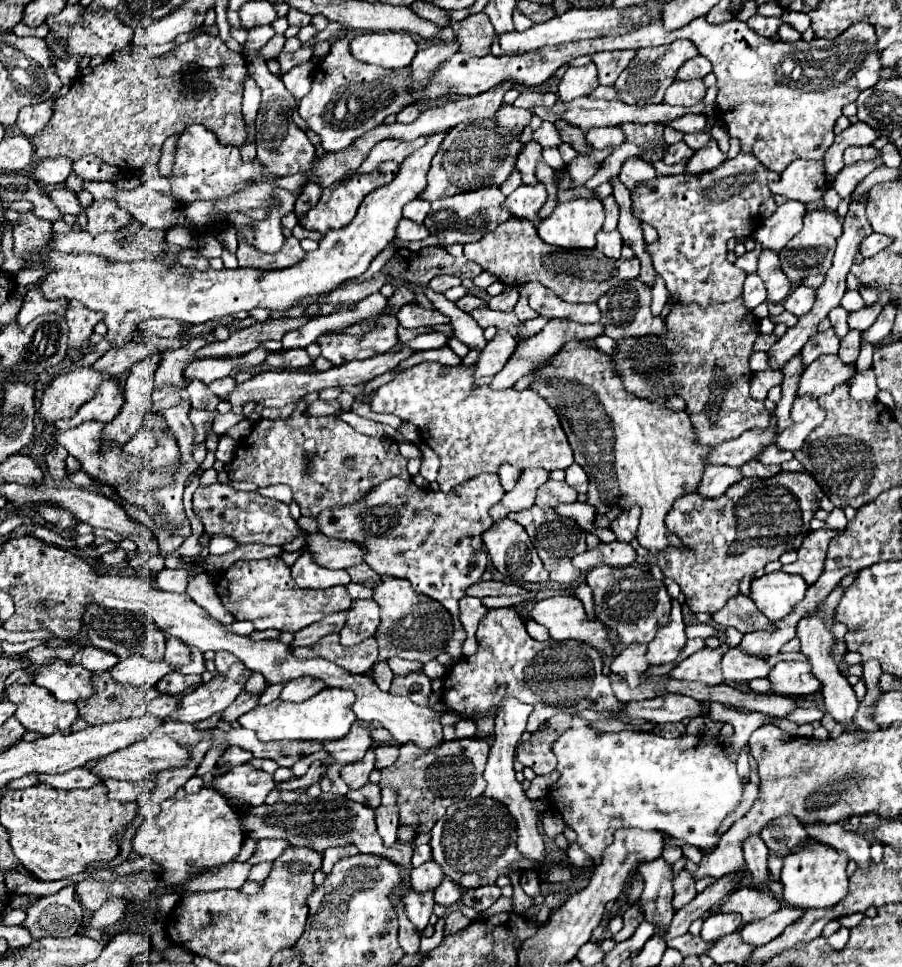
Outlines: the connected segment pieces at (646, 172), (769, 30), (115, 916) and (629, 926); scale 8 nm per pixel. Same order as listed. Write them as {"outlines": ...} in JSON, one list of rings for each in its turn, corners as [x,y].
{"outlines":[[[[628,158],[628,160],[622,164],[620,174],[618,174],[620,182],[622,182],[630,192],[634,190],[636,182],[650,180],[650,178],[654,178],[654,176],[656,176],[654,168],[652,168],[650,164],[646,164],[646,160],[638,160],[638,158]]],[[[756,14],[756,16],[752,16],[752,18],[748,20],[748,26],[750,26],[756,34],[766,36],[766,38],[774,36],[774,34],[778,32],[778,26],[780,26],[780,24],[782,24],[780,18],[764,18],[764,16],[760,16],[760,14]]],[[[108,900],[106,904],[102,904],[102,908],[98,908],[94,912],[92,924],[88,924],[88,926],[106,930],[106,928],[114,926],[124,916],[124,910],[126,910],[126,900]]],[[[630,906],[626,912],[624,912],[624,928],[612,936],[614,942],[622,942],[626,938],[630,938],[634,934],[634,930],[638,928],[638,924],[642,922],[642,910],[638,906]]]]}

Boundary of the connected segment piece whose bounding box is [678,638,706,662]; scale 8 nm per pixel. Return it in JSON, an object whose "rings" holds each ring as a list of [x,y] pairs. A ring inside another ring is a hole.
{"rings":[[[696,638],[696,640],[688,640],[686,642],[686,648],[682,650],[682,656],[678,656],[678,662],[682,662],[684,658],[688,658],[688,656],[692,656],[694,652],[698,652],[700,648],[704,648],[706,644],[704,644],[704,640],[700,640],[700,638]]]}

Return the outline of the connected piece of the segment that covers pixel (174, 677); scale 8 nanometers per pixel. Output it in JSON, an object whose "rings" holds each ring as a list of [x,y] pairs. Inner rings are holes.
{"rings":[[[172,672],[168,676],[164,676],[158,682],[158,690],[162,694],[170,694],[170,696],[182,696],[188,688],[196,688],[198,684],[202,684],[200,676],[184,676],[180,672]]]}

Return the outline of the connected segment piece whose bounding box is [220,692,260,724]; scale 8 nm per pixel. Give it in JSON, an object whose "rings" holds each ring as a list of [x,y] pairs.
{"rings":[[[242,692],[242,696],[238,696],[224,712],[222,712],[222,718],[224,722],[232,724],[234,720],[238,720],[240,714],[246,714],[250,712],[252,708],[258,706],[258,698],[260,698],[260,692]]]}

